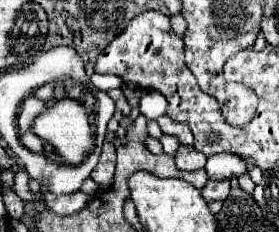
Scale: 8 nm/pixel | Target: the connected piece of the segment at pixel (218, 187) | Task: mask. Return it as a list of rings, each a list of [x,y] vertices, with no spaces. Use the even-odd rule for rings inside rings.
[[[209,179],[207,185],[201,189],[201,195],[203,195],[203,199],[207,199],[207,201],[215,201],[215,199],[221,199],[221,201],[223,201],[223,199],[229,195],[229,189],[231,189],[231,185],[229,185],[227,179],[223,179],[223,181]]]

